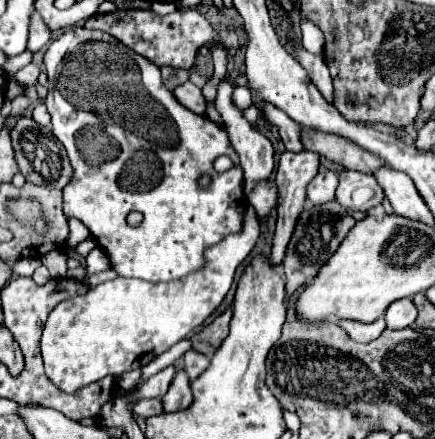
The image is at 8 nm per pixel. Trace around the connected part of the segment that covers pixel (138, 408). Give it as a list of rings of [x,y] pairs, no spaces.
[[[152,398],[152,400],[142,400],[142,402],[136,402],[134,406],[134,414],[140,414],[144,418],[148,416],[156,416],[156,414],[162,414],[162,402],[158,398]]]

